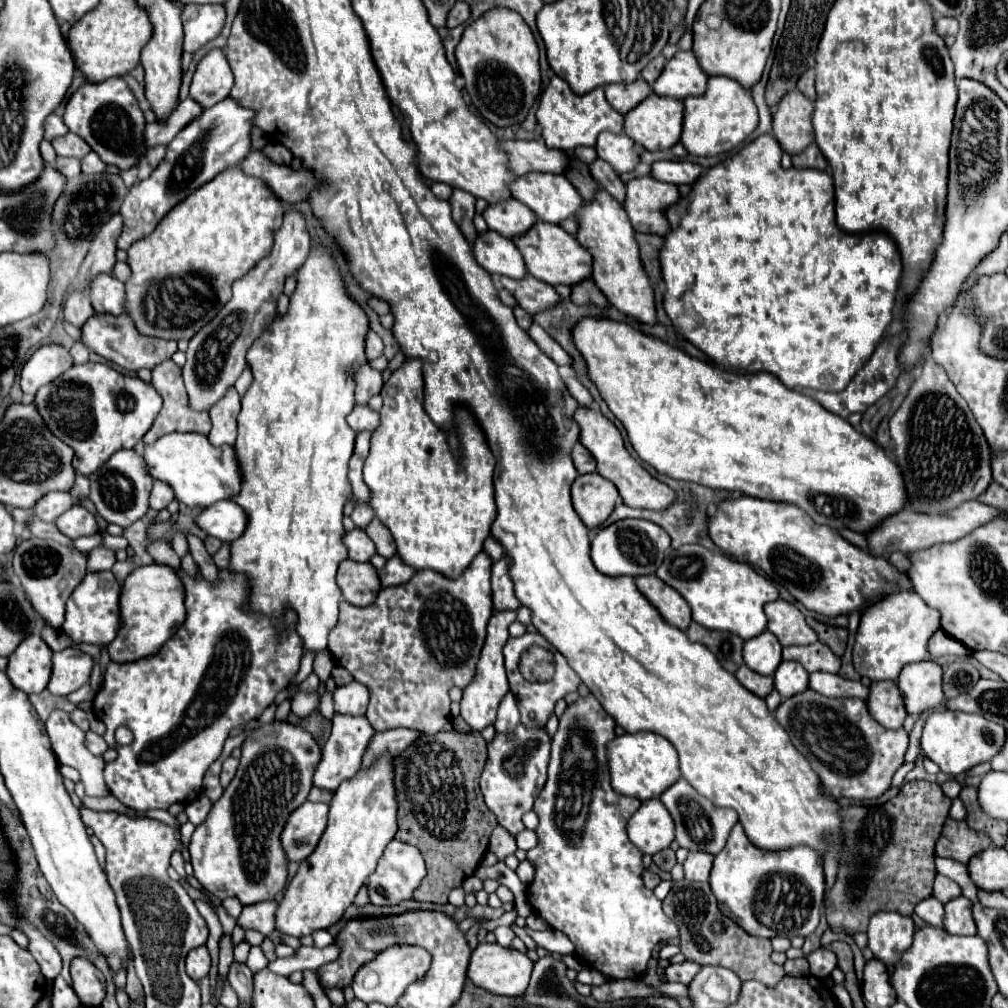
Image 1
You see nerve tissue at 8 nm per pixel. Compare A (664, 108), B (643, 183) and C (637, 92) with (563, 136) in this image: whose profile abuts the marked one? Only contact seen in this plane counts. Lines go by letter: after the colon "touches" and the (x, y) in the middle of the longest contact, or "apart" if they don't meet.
A: touches (623, 122)
B: apart
C: touches (610, 102)

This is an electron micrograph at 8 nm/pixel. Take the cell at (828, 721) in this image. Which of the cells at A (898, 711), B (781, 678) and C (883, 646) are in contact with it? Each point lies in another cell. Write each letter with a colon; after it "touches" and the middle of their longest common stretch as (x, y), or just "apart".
A: touches (877, 721)
B: touches (796, 694)
C: apart

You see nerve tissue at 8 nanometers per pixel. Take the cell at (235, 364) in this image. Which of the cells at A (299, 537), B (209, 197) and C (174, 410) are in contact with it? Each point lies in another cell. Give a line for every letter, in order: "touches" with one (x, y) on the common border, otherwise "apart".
A: touches (256, 338)
B: touches (243, 276)
C: touches (187, 394)

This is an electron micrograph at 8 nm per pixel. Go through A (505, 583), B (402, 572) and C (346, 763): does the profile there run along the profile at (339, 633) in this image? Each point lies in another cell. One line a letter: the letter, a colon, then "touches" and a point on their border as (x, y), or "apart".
A: touches (490, 587)
B: touches (401, 584)
C: touches (370, 723)

